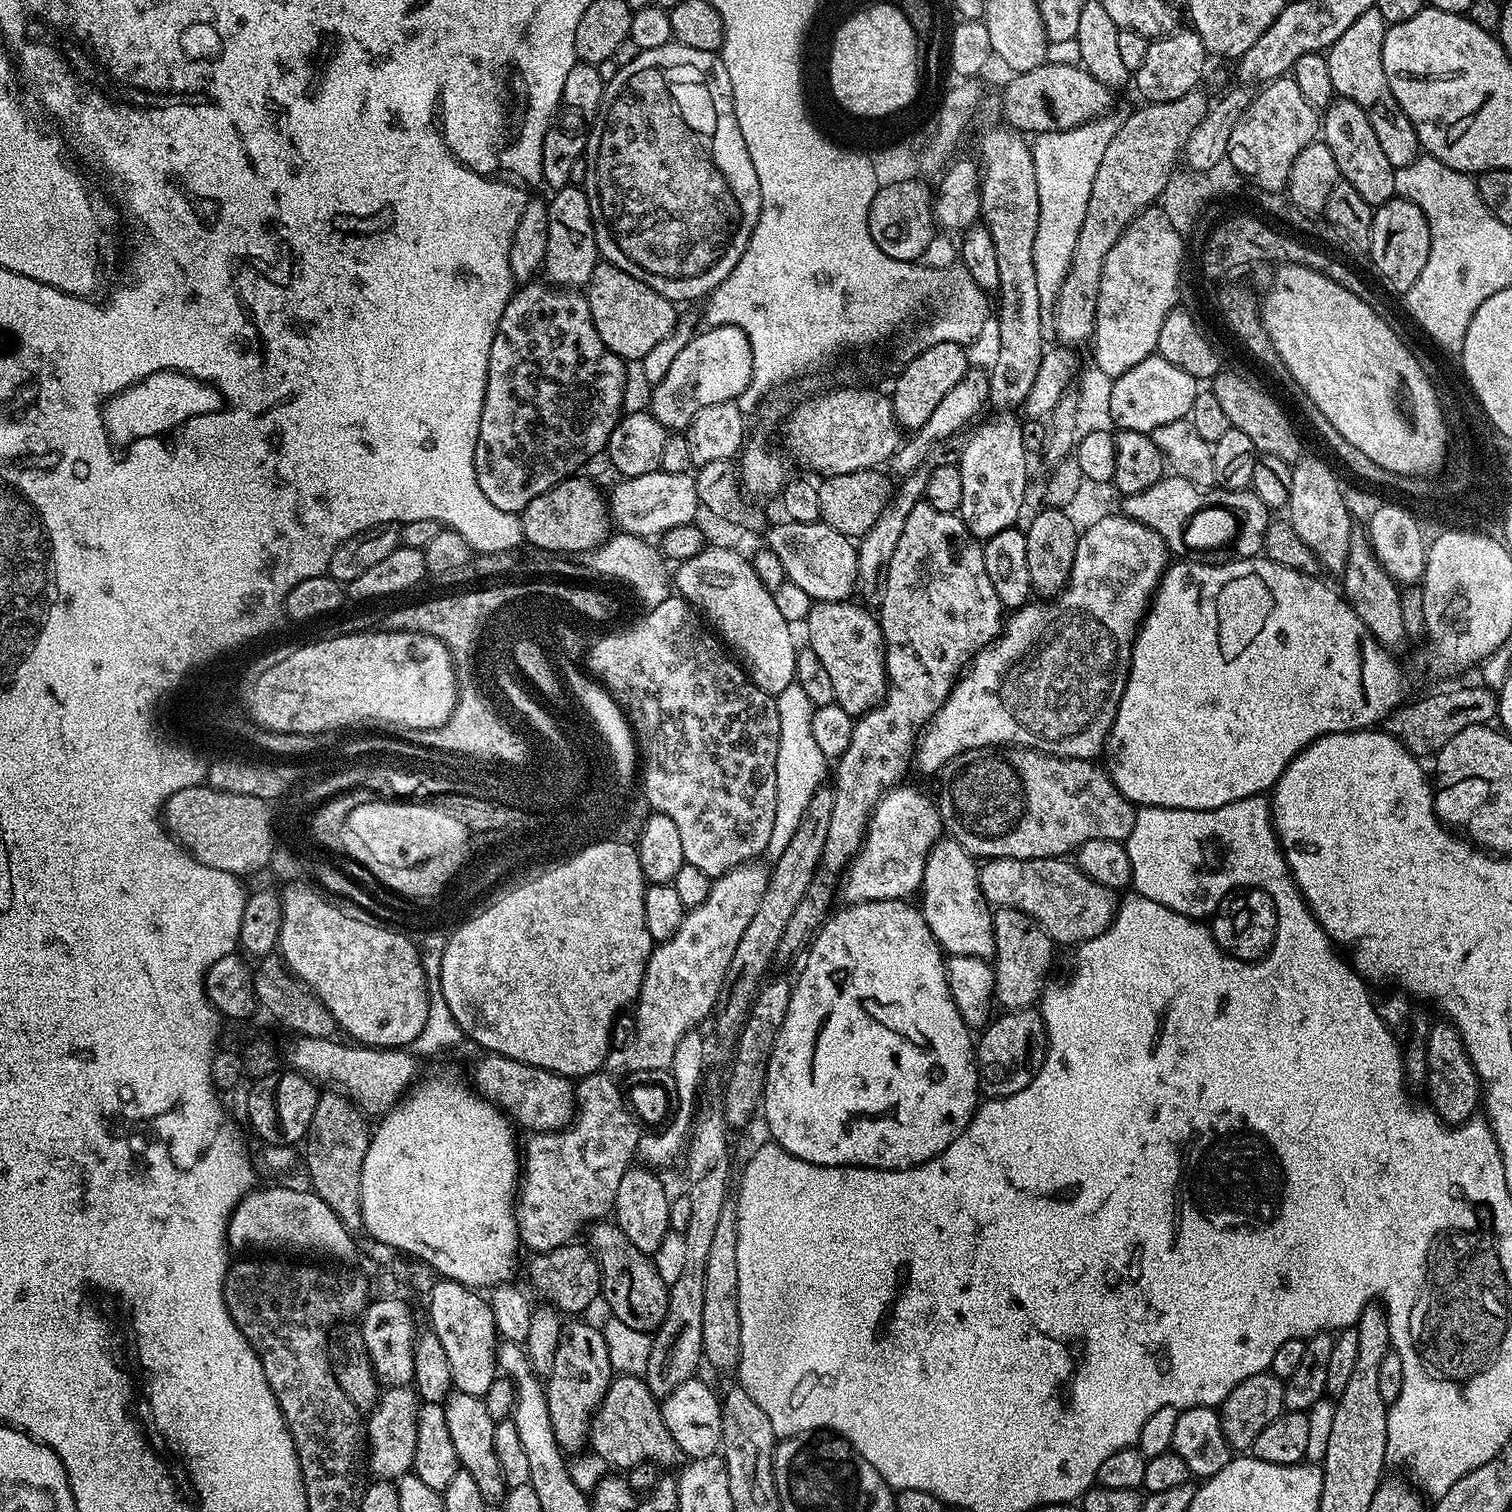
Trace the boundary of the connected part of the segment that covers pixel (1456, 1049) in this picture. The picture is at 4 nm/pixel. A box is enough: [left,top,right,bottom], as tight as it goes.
[1426,1018,1482,1126]

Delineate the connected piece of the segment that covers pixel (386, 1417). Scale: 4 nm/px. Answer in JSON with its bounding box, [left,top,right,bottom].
[366,1386,422,1481]

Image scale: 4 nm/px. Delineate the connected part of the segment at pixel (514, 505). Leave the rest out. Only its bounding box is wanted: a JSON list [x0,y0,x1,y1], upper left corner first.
[474,282,625,514]

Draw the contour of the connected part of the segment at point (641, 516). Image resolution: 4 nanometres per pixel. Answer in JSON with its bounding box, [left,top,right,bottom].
[610,470,700,538]

